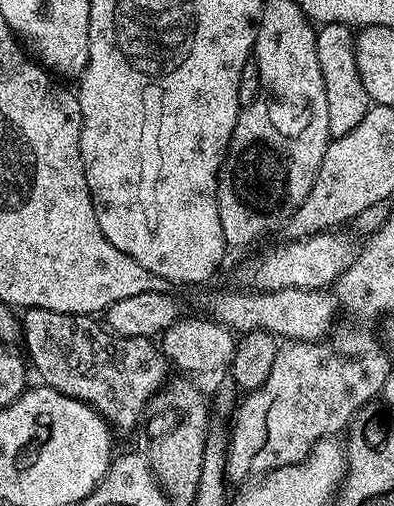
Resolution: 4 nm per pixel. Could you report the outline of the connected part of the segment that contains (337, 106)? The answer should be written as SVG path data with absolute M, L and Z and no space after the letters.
M326 23L317 30L316 48L322 81L326 85L326 110L330 113L330 136L345 135L366 117L370 100L358 71L356 36L347 23Z

